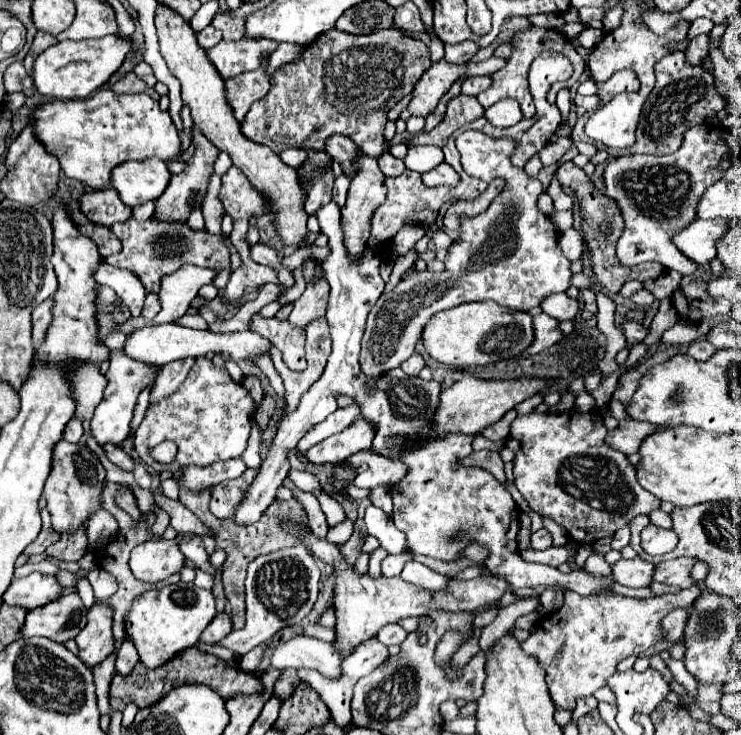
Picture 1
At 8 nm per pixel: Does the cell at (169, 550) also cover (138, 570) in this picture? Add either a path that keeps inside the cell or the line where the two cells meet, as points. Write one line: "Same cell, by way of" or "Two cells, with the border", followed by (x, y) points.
Same cell, by way of (172, 554)

